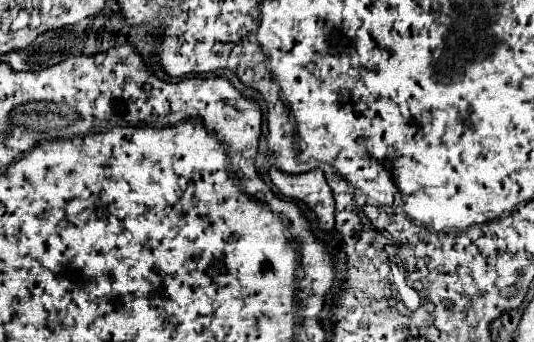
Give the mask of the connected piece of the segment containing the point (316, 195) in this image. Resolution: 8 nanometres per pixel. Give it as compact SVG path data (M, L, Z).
M270 167L270 181L278 187L284 197L304 201L318 217L318 225L326 231L334 227L334 195L326 183L322 171L308 171L308 173L284 173L276 167Z

